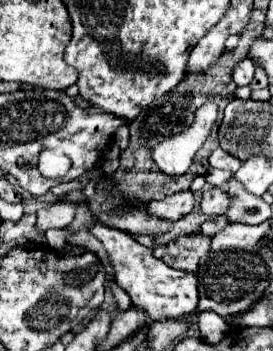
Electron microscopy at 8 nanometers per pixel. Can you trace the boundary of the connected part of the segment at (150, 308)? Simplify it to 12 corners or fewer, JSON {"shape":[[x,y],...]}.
{"shape":[[91,224],[117,284],[151,320],[197,308],[193,272],[129,234]]}

